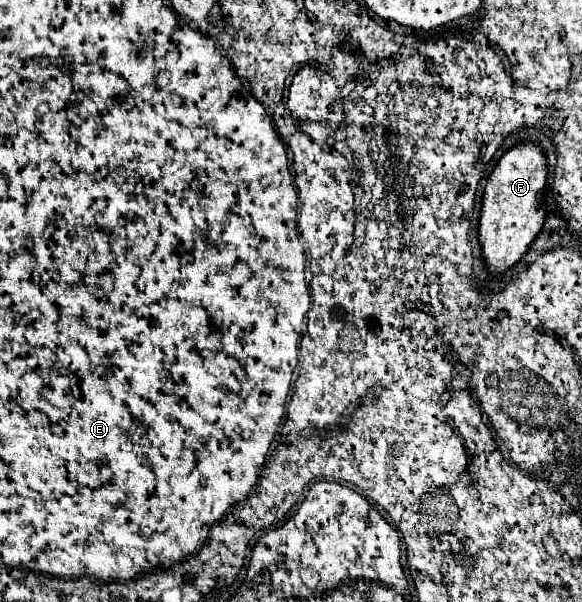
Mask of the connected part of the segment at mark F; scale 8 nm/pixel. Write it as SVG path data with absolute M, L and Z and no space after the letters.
M523 140L509 148L495 170L491 172L485 192L479 220L479 242L483 258L493 274L503 274L527 252L529 244L541 232L547 218L547 156L539 144Z

